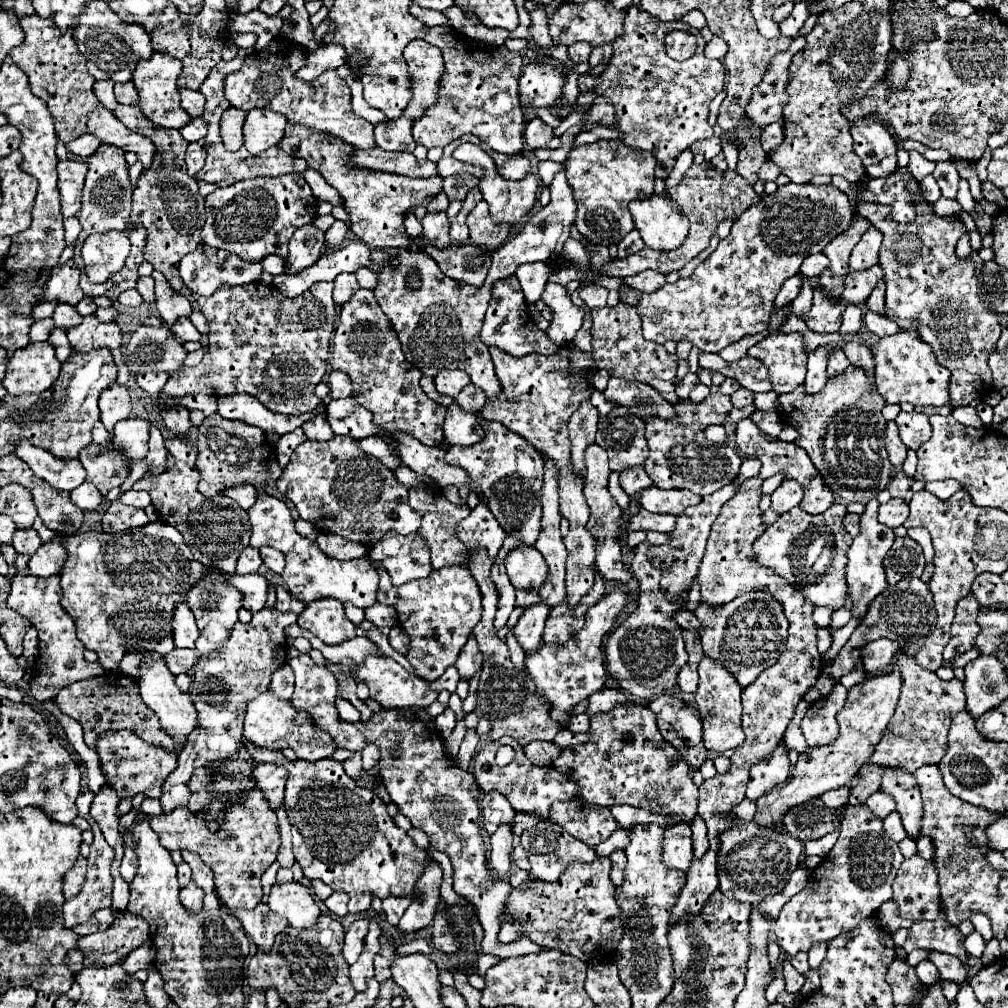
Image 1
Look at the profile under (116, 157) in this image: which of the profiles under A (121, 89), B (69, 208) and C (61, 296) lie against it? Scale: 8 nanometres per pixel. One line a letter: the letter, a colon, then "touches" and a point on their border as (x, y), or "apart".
A: apart
B: touches (83, 186)
C: touches (75, 266)

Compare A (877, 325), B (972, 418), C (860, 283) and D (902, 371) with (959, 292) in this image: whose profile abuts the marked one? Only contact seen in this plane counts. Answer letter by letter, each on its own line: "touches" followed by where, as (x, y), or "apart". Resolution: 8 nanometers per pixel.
A: touches (892, 320)
B: touches (961, 405)
C: touches (882, 269)
D: touches (934, 355)

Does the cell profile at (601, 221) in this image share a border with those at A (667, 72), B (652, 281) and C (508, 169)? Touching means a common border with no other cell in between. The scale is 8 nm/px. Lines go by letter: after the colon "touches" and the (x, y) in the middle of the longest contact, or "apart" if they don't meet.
A: touches (642, 150)
B: apart
C: apart

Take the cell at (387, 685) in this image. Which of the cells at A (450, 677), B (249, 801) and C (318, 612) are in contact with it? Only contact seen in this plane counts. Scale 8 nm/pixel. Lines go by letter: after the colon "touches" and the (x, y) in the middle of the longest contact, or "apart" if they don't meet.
A: touches (431, 687)
B: apart
C: apart

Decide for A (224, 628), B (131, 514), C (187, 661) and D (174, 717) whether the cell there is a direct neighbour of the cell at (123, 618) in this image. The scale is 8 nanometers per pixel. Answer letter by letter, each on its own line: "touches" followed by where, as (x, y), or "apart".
A: touches (195, 584)
B: touches (124, 530)
C: touches (170, 652)
D: touches (156, 654)

